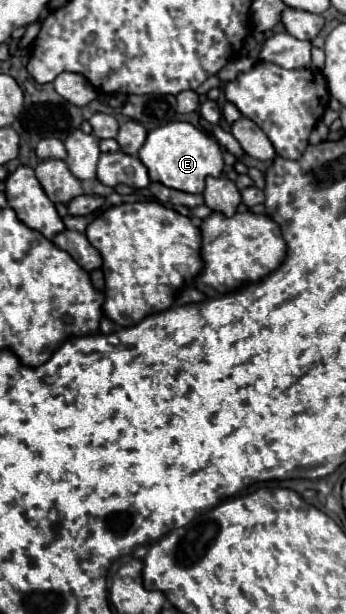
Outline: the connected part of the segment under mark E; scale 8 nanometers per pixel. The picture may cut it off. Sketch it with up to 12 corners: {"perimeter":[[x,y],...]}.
{"perimeter":[[185,121],[149,131],[151,181],[203,193],[219,177],[219,143]]}

